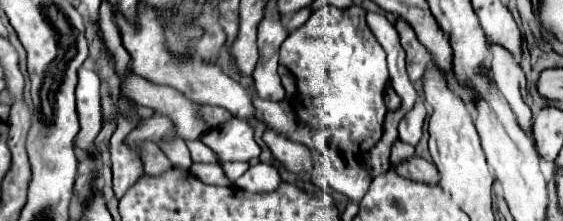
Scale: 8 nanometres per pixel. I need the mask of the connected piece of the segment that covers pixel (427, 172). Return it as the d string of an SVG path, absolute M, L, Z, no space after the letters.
M422 157L408 159L406 163L398 165L396 171L402 177L406 177L406 179L412 179L412 181L418 181L418 183L426 183L426 185L436 185L440 181L436 165L426 161L426 159L422 159Z

